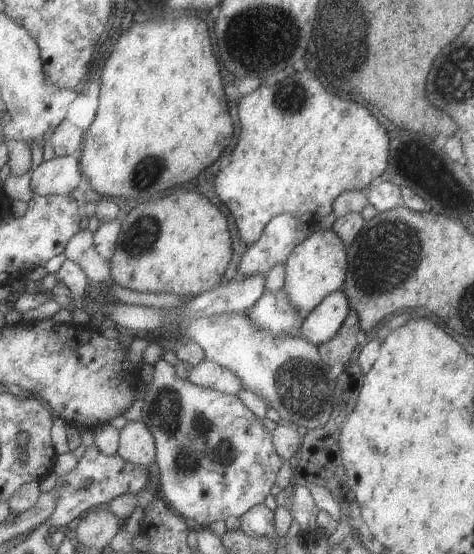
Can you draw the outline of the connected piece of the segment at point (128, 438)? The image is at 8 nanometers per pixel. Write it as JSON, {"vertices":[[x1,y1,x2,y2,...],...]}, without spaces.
{"vertices":[[143,420,129,421,120,431,120,440,119,453,124,460,146,467,157,460,157,441]]}

